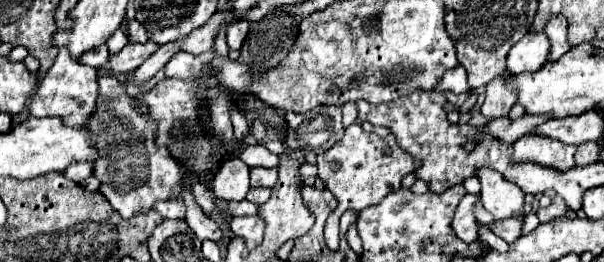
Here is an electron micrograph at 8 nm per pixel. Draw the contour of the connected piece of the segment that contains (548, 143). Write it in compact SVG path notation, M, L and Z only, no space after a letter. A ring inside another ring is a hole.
M529 134L519 138L513 144L513 160L515 162L537 162L557 170L569 170L575 166L575 150L577 146L567 146L553 138L543 138L541 134Z

